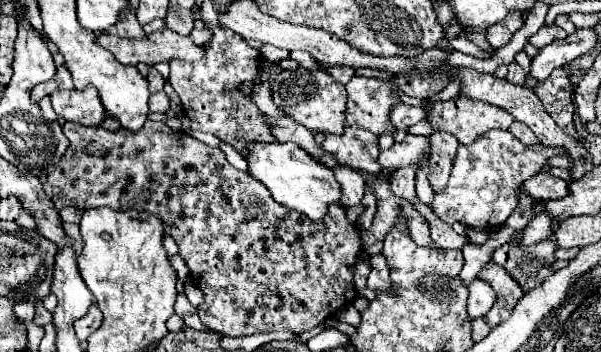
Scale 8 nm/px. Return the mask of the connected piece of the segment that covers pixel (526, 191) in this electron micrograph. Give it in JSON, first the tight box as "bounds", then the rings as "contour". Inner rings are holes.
{"bounds":[520,172,568,200],"contour":[[[542,172],[528,178],[520,186],[520,194],[536,198],[536,200],[554,200],[568,194],[568,182],[564,182],[562,178],[554,178],[548,172]]]}

